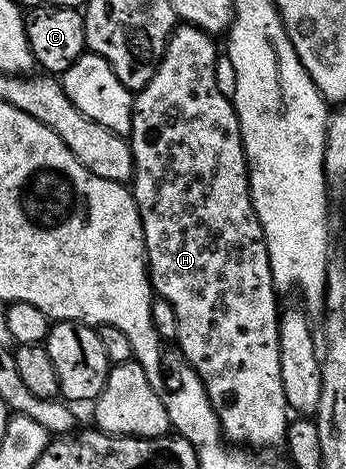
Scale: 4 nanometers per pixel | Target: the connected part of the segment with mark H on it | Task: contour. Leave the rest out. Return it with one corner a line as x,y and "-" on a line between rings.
175,24
166,44
162,62
156,67
152,79
148,79
146,86
134,93
134,114
132,115
132,127
128,134
132,159
134,160
132,192
144,231
146,264
150,275
150,284
153,292
159,297
168,299
168,303
172,303
172,311
176,311
177,352
184,355
186,362
194,368
196,375
204,383
210,406
214,408
218,416
223,438
238,447
255,445
256,448
262,449
265,445
281,446
286,440
286,426
288,424
288,416
286,417
288,406
284,395
284,383
280,383
279,294
275,290
272,279
272,267
268,259
268,247
264,239
264,231
260,227
260,219
252,207
250,168
246,165
246,152
240,135
240,123
234,110
234,102
222,94
220,87
216,87
216,63
220,56
220,49
219,46
218,49
214,46
214,41
215,38
211,34
196,28
195,25

